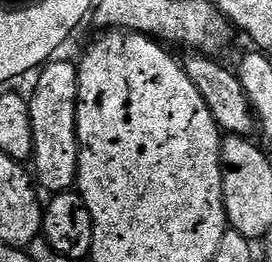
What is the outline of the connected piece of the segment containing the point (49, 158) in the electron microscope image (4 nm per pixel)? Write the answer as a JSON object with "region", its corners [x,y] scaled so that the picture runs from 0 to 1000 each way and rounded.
{"region":[[[191,237],[143,279],[132,355],[110,366],[125,496],[125,687],[176,740],[246,733],[283,698],[294,546],[279,534],[283,279],[250,244]]]}

